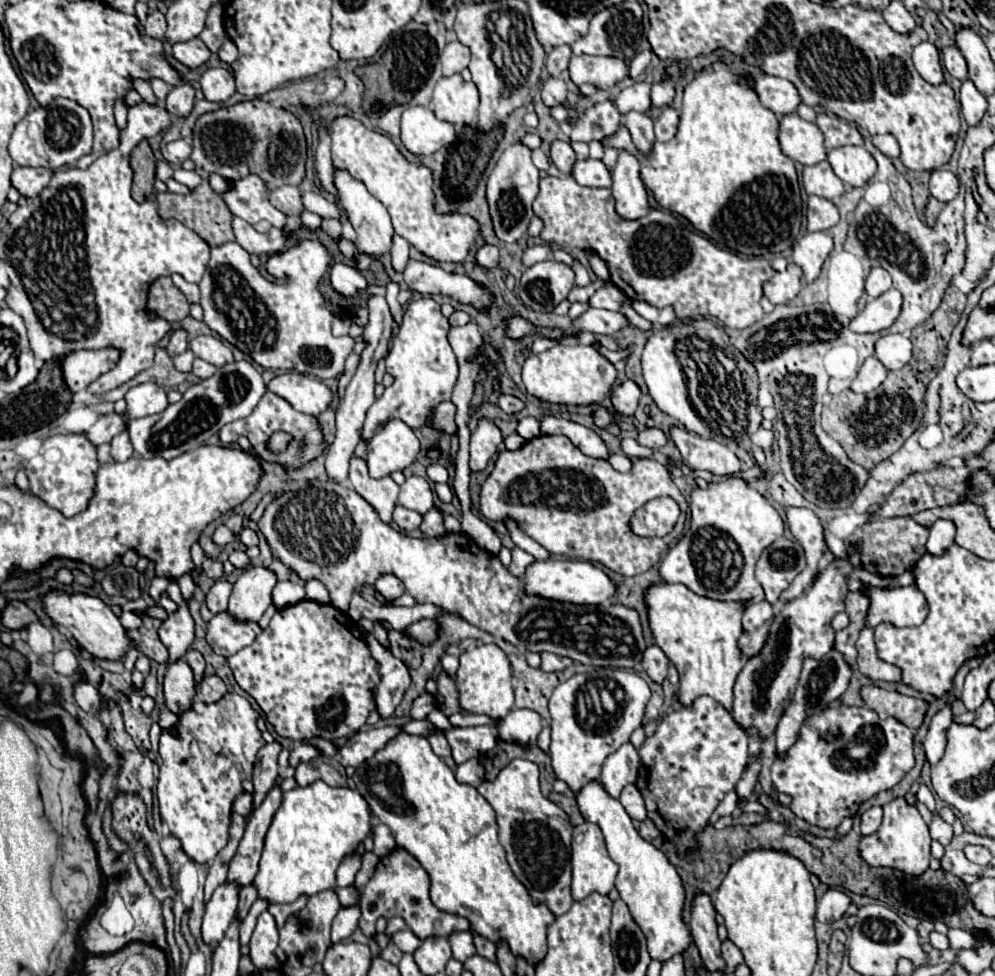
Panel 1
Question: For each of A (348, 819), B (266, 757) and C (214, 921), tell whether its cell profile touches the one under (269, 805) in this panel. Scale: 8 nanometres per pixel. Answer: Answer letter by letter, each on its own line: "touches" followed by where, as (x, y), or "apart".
A: touches (265, 836)
B: touches (266, 795)
C: touches (233, 882)

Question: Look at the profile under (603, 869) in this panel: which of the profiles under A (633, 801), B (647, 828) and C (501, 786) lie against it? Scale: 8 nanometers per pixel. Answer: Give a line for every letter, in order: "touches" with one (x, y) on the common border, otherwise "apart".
A: apart
B: apart
C: touches (570, 864)

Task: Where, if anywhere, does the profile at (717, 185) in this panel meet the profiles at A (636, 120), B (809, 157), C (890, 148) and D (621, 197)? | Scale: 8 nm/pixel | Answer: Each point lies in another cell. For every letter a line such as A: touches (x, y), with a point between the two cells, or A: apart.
A: touches (634, 143)
B: touches (779, 143)
C: apart
D: touches (639, 165)

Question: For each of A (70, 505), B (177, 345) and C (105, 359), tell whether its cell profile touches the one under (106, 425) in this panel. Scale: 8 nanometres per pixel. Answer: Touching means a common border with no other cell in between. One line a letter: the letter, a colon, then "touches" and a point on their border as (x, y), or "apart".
A: touches (89, 440)
B: apart
C: apart

